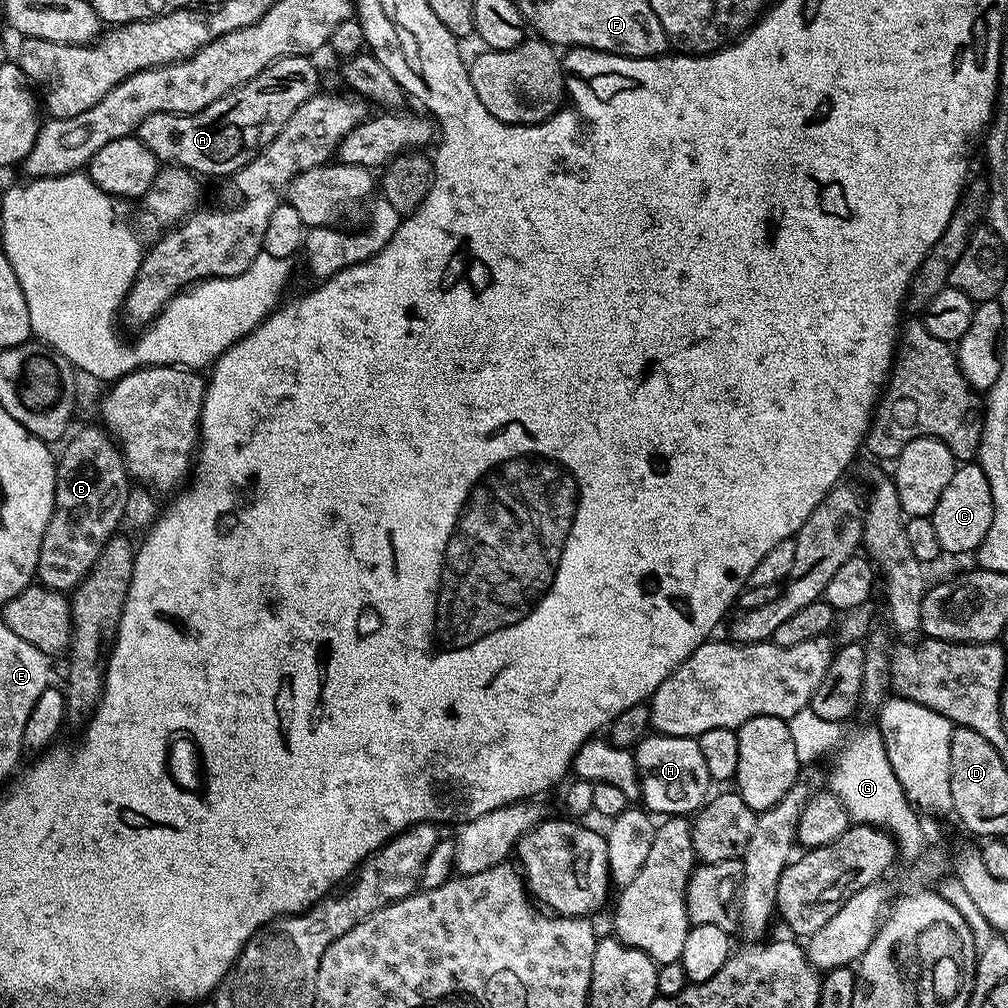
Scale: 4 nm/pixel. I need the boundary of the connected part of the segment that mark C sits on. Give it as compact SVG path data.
M964 462L956 467L954 478L950 478L946 490L942 490L942 495L938 497L938 506L934 506L931 518L934 530L938 533L941 553L975 553L994 522L994 498L991 497L990 482L979 463Z

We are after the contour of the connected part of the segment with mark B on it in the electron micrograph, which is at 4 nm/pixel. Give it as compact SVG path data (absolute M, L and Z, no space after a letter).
M103 427L84 428L65 446L64 453L59 453L56 466L54 510L38 554L35 579L39 583L54 592L68 594L88 577L94 562L98 562L98 554L102 554L102 546L106 546L111 536L117 535L119 528L116 527L121 527L129 487L130 477L124 454Z

